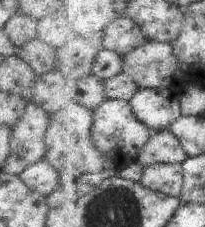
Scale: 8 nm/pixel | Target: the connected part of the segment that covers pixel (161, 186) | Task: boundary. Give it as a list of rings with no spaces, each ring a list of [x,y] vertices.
[[[176,163],[146,166],[141,183],[148,190],[181,198],[185,183],[183,165]]]

